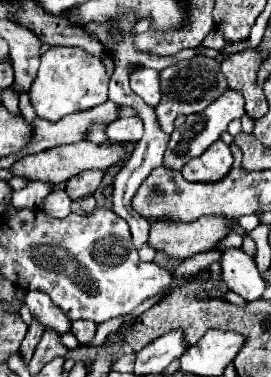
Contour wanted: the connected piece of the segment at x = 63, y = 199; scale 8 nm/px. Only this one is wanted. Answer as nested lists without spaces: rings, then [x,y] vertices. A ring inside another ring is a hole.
[[[57,190],[57,192],[51,192],[43,204],[41,204],[41,210],[47,212],[49,216],[53,218],[65,218],[71,214],[71,198],[65,190]]]

